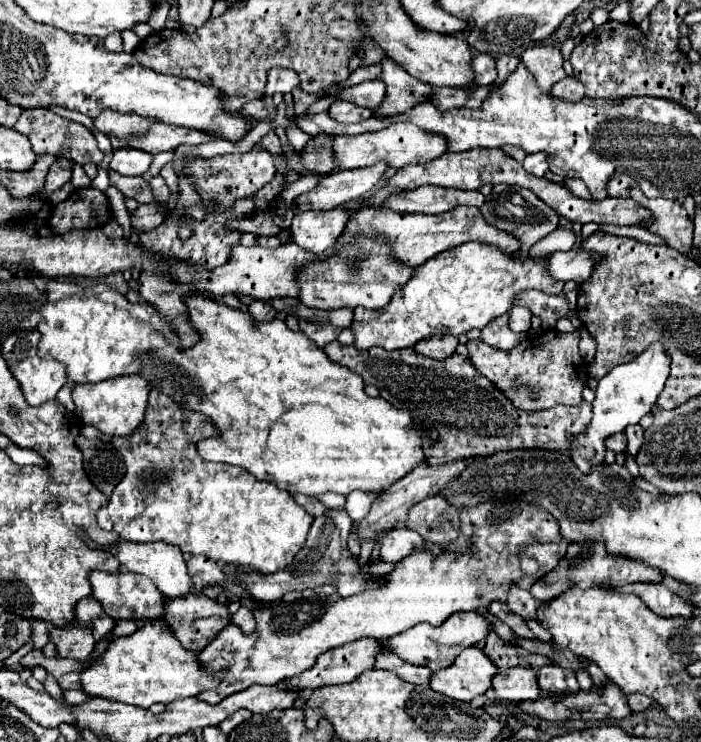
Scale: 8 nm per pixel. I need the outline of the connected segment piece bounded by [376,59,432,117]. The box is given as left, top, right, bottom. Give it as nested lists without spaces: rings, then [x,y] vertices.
[[[392,59],[382,61],[382,79],[386,83],[386,97],[376,111],[378,117],[408,111],[420,101],[426,101],[428,93],[432,93],[432,87],[428,83],[422,83],[416,77],[408,75]]]

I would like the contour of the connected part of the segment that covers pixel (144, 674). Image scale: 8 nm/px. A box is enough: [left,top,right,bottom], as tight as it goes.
[80,619,224,709]

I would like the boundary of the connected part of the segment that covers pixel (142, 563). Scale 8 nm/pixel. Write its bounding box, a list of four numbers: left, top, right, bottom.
[108,541,190,597]

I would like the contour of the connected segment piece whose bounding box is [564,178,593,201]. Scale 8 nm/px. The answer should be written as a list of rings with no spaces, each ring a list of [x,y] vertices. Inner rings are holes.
[[[565,178],[564,185],[570,189],[574,195],[581,197],[585,201],[592,201],[590,192],[584,182],[578,178]],[[573,190],[573,191],[572,191]]]

